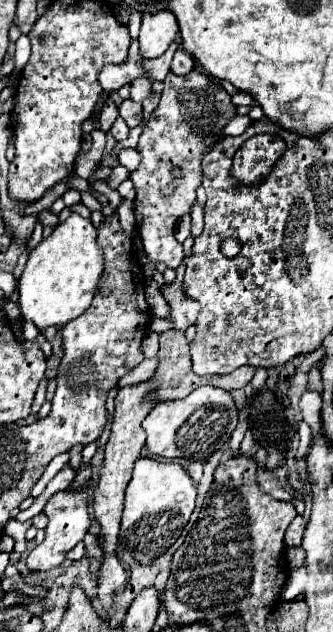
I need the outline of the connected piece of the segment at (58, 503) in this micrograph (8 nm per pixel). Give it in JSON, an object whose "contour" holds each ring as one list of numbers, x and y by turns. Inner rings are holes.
{"contour":[[81,486,81,490,77,490,75,494,71,494,69,490,63,490,63,492,57,492,57,494,53,494,49,498,49,502,45,506,45,514,49,518,49,526,45,528,47,536,27,558,27,566,31,570,51,570,51,568,59,566,65,560,67,552,85,538,85,534,87,534,87,530,91,526,87,506,89,506,87,486]]}

